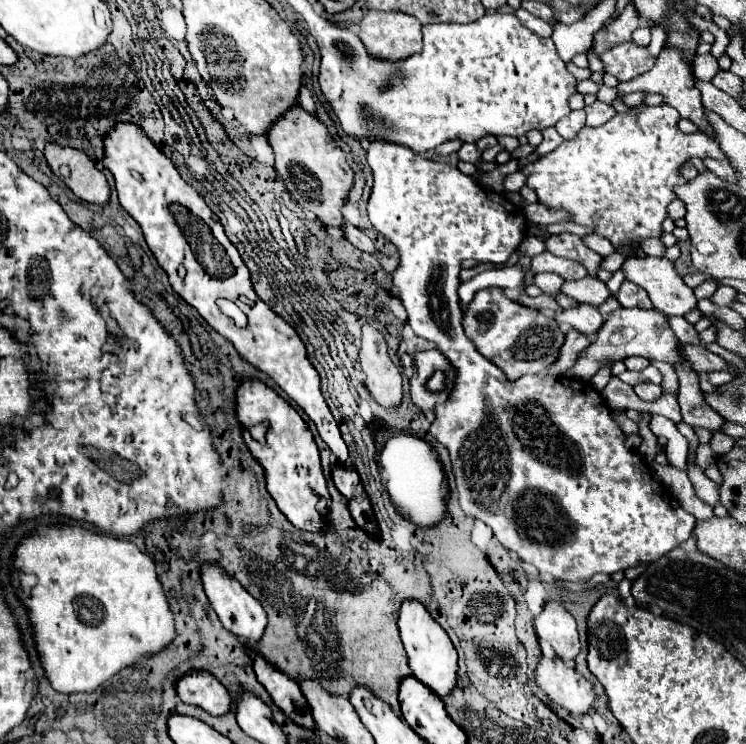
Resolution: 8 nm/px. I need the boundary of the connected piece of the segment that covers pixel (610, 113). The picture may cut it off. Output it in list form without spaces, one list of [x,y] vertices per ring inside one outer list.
[[[595,102],[591,106],[585,106],[585,112],[587,112],[585,126],[591,126],[591,128],[601,126],[615,116],[615,108],[611,104],[603,104],[603,102]]]

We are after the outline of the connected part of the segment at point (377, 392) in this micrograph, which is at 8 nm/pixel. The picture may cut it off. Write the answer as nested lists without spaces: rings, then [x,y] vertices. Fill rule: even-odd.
[[[371,324],[363,326],[359,364],[365,374],[365,386],[383,408],[399,408],[403,400],[401,372],[387,354],[387,344]]]

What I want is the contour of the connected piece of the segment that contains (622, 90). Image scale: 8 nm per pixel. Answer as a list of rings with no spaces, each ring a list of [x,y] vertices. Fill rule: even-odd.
[[[663,48],[661,54],[659,54],[659,58],[657,58],[657,62],[655,62],[655,66],[653,66],[649,72],[641,74],[639,78],[633,78],[631,82],[621,82],[621,84],[617,86],[617,90],[619,90],[619,94],[617,94],[619,100],[621,100],[625,94],[637,92],[637,90],[661,94],[661,96],[665,98],[665,104],[673,106],[673,108],[679,112],[681,118],[691,120],[691,122],[697,126],[699,132],[707,134],[709,138],[711,138],[711,134],[713,134],[713,128],[711,128],[711,124],[709,124],[709,120],[707,120],[707,116],[705,116],[705,108],[703,108],[703,104],[701,104],[701,92],[699,92],[699,90],[695,88],[695,84],[693,84],[691,66],[685,62],[681,50],[677,50],[677,48]]]

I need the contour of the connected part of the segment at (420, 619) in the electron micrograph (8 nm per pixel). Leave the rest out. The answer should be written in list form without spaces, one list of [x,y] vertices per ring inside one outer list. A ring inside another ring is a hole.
[[[403,600],[399,608],[399,634],[405,646],[409,668],[415,678],[419,678],[425,686],[429,686],[437,696],[447,696],[455,688],[457,680],[457,652],[447,632],[435,622],[435,618],[427,612],[427,608],[417,600]]]

